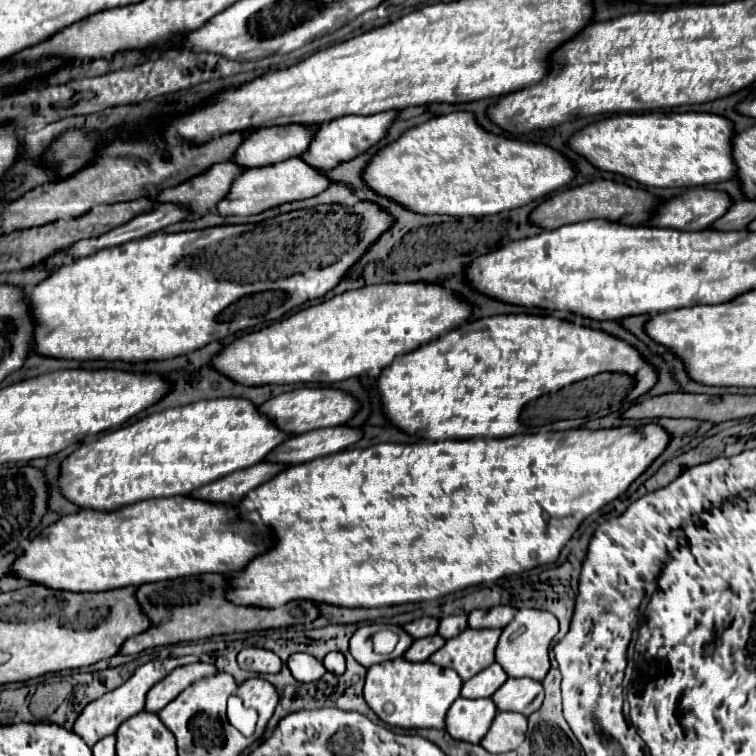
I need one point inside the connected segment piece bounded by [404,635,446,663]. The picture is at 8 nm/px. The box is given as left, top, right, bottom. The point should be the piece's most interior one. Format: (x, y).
(421, 649)

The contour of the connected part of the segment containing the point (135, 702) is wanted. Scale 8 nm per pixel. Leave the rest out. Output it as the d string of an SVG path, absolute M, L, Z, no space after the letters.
M190 655L190 657L176 657L176 659L154 659L154 661L150 661L150 663L142 665L142 667L138 667L136 673L134 673L124 685L120 685L118 689L114 689L114 691L102 695L100 699L96 699L96 701L92 701L90 705L84 707L84 711L78 715L78 719L76 719L76 723L74 723L74 733L80 735L90 747L92 747L96 741L104 739L104 737L114 735L116 729L118 729L126 719L130 719L132 715L136 715L136 713L140 713L140 711L144 709L146 693L148 693L148 689L150 689L154 683L158 683L160 679L164 679L172 669L182 667L182 665L188 665L188 663L196 663L196 661L198 661L198 659L196 659L194 655Z

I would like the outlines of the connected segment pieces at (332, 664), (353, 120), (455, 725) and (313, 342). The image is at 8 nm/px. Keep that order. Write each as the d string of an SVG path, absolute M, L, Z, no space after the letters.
M334 651L334 653L328 653L324 657L324 667L330 671L330 673L336 673L336 675L342 675L346 671L346 661L344 661L344 655Z
M388 111L388 113L378 113L372 117L360 117L360 115L346 115L340 119L334 119L330 123L324 123L314 139L310 141L308 153L302 153L300 157L304 157L304 161L308 161L308 165L316 165L316 169L324 169L330 171L336 165L350 161L354 157L358 157L360 153L364 153L366 149L370 149L372 145L376 145L388 131L388 127L392 125L394 117L398 115L398 111Z
M458 697L446 713L446 731L456 741L480 743L496 717L492 699L464 699Z
M370 285L300 309L270 327L234 339L212 357L212 367L246 387L292 383L332 385L364 373L380 373L398 355L410 353L446 331L460 327L468 321L470 313L472 305L440 285Z

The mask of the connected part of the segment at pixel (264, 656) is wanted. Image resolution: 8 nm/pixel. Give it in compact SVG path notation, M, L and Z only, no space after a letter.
M256 647L242 649L238 653L238 665L250 665L242 669L254 671L254 673L278 673L282 669L282 661L276 653L266 649L256 649Z

